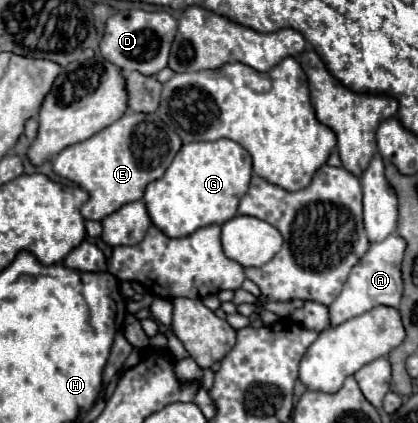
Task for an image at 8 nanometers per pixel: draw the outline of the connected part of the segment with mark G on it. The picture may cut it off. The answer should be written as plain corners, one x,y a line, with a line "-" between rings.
229,140
215,142
191,142
183,144
167,168
165,176
151,182
145,190
145,206
153,226
171,238
193,234
197,228
211,224
225,224
237,214
239,200
245,196
251,180
251,156
249,152

